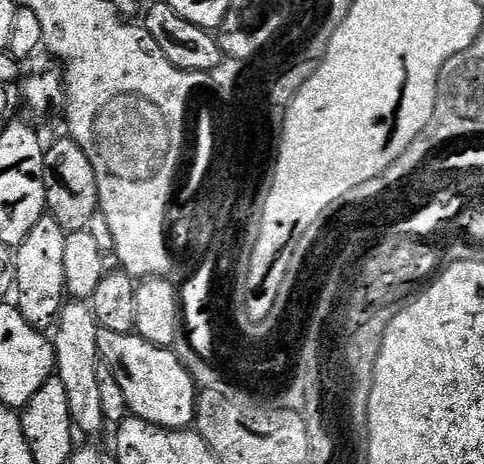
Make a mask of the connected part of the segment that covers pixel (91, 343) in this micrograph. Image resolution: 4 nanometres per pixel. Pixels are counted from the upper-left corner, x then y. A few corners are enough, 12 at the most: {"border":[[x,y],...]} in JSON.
{"border":[[67,301],[53,335],[55,369],[82,434],[105,427],[100,323]]}

